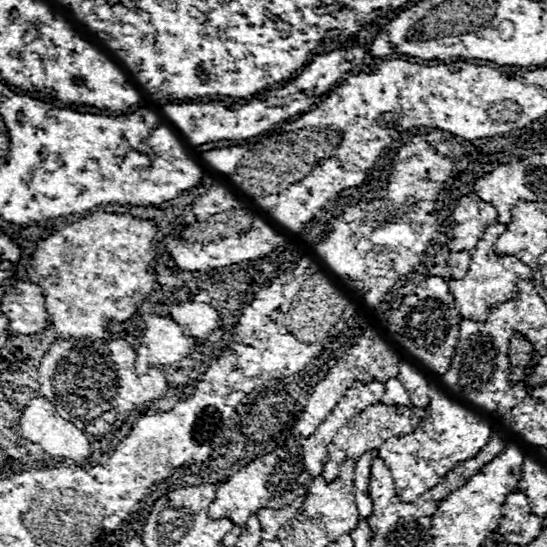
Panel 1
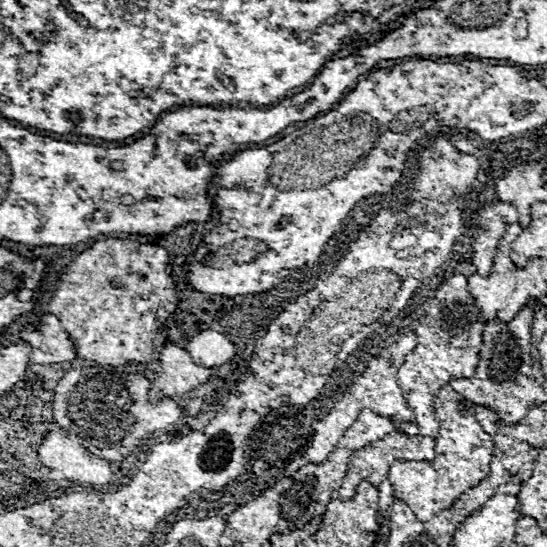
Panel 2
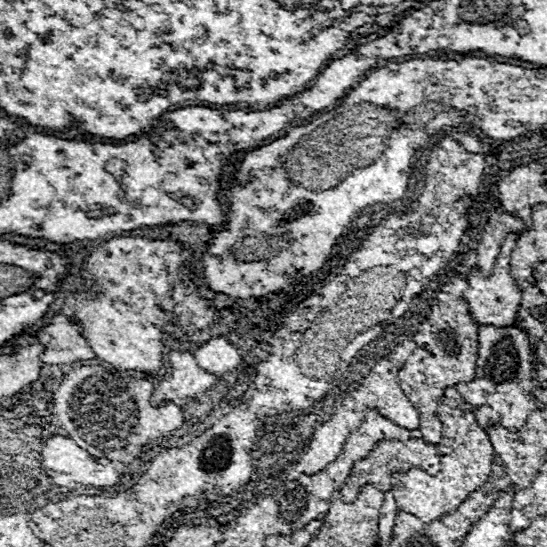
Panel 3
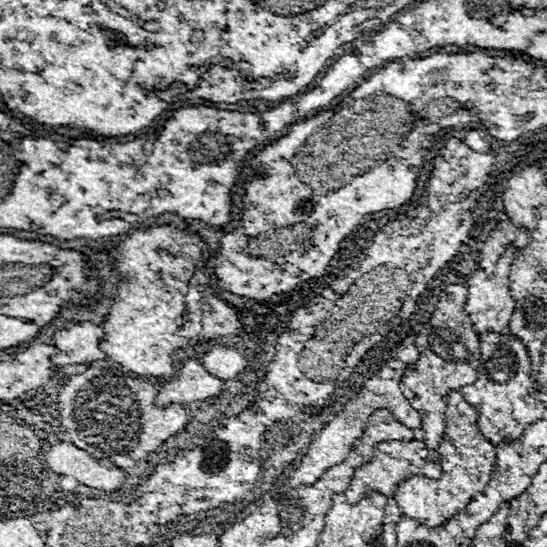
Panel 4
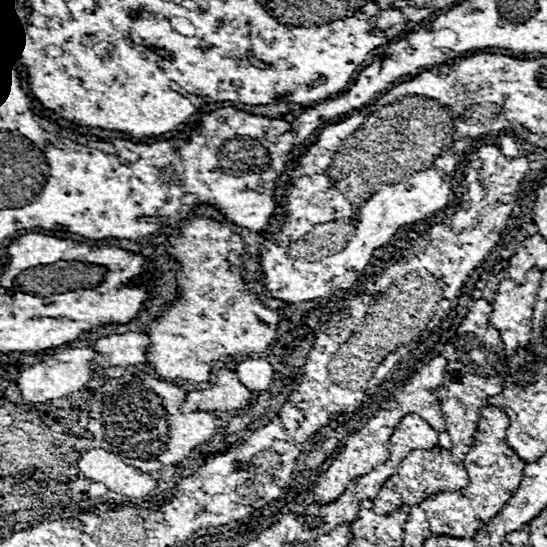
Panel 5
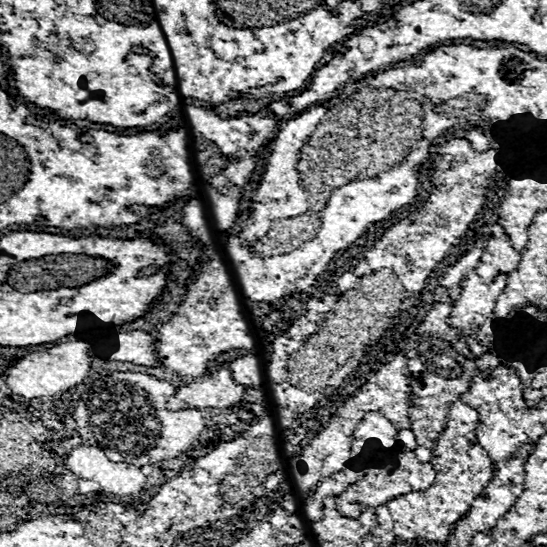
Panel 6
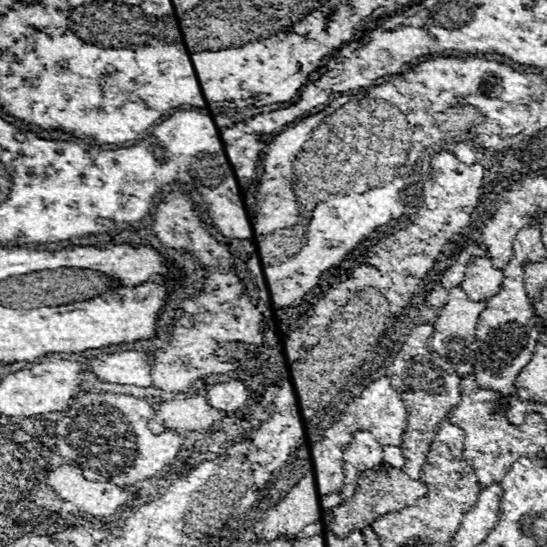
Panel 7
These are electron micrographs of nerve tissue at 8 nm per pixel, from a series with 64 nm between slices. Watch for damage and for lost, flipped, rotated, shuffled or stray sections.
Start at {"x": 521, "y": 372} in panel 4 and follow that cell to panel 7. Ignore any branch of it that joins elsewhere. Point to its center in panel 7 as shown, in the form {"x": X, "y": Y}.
{"x": 492, "y": 444}

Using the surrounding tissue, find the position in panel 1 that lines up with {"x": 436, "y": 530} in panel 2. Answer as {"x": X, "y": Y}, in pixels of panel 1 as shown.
{"x": 422, "y": 513}

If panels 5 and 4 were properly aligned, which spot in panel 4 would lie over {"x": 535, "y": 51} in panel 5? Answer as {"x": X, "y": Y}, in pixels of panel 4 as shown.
{"x": 505, "y": 43}

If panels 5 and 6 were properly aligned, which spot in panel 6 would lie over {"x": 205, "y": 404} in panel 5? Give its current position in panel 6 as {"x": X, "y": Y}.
{"x": 192, "y": 397}

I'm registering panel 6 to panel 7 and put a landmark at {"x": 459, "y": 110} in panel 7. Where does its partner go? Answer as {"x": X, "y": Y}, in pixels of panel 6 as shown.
{"x": 479, "y": 94}

